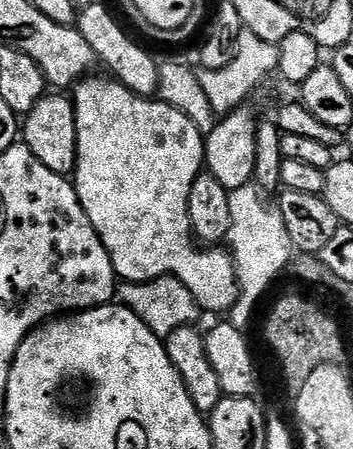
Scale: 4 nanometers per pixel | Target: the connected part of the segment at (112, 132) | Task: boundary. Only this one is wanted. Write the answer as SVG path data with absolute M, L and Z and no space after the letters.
M93 77L82 80L76 86L71 100L74 109L77 110L77 168L75 170L75 188L79 195L79 203L83 211L87 211L87 219L95 227L107 255L111 255L113 269L118 278L125 283L149 282L159 279L161 276L171 275L182 281L191 295L197 301L204 312L228 314L237 303L237 269L233 266L233 258L224 248L209 247L202 251L193 236L191 219L189 218L189 200L191 199L191 187L197 176L203 172L205 164L205 137L185 115L172 109L159 99L148 97L136 97L127 87L123 87L118 81L105 77Z

